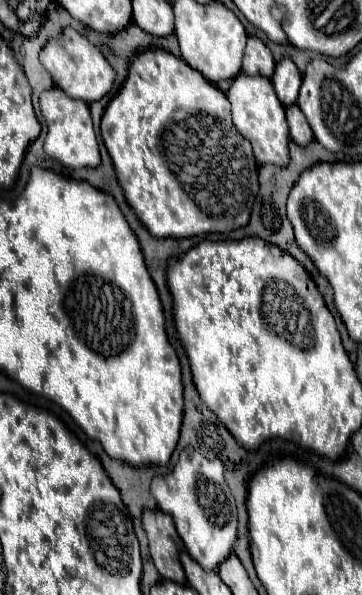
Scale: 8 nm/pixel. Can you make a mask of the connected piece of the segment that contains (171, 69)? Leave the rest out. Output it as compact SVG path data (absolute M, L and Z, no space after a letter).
M145 48L143 52L133 56L133 62L129 64L129 70L127 70L127 78L123 82L123 88L105 108L105 114L101 118L101 136L103 136L103 142L109 150L111 160L115 164L117 180L119 180L119 186L123 188L123 194L125 194L129 206L135 210L139 220L145 224L145 228L153 236L157 236L157 238L169 238L169 236L171 238L189 238L189 236L213 234L213 232L233 232L233 230L237 230L249 222L251 206L253 206L253 200L257 194L257 170L259 170L255 156L253 156L253 150L251 150L251 144L247 142L247 138L243 138L235 130L235 124L231 122L229 102L227 102L225 94L221 90L217 90L211 82L207 82L197 70L187 66L187 62L173 56L171 52L167 52L163 48L157 48L157 50Z

